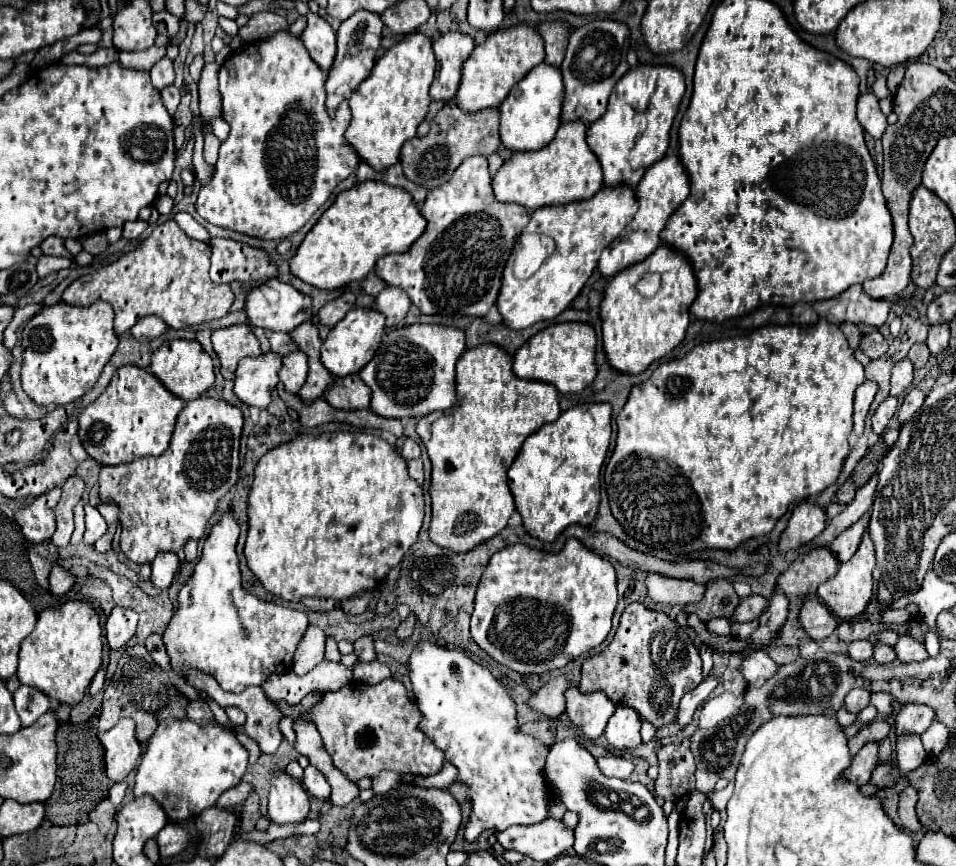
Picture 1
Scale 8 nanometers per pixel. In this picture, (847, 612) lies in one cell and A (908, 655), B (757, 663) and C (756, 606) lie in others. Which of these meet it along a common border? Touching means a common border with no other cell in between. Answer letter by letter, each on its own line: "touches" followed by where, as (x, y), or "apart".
A: apart
B: apart
C: apart

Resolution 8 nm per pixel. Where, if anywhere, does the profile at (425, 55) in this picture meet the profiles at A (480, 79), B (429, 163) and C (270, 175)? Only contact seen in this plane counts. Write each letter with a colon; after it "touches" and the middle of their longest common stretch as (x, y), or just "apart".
A: apart
B: touches (403, 144)
C: touches (347, 129)

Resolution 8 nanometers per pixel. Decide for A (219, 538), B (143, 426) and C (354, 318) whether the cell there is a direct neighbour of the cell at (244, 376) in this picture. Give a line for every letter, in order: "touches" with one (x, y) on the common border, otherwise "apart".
A: apart
B: apart
C: apart

